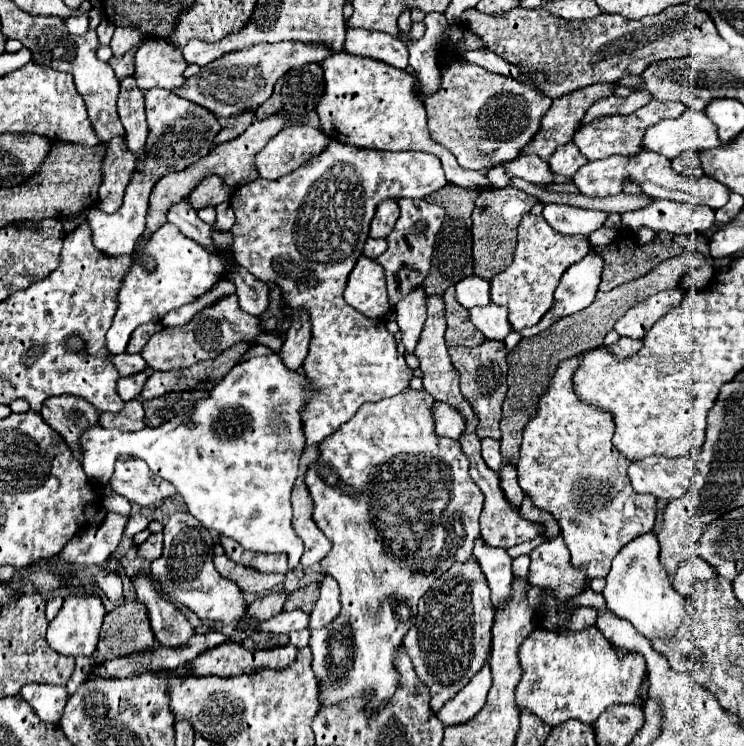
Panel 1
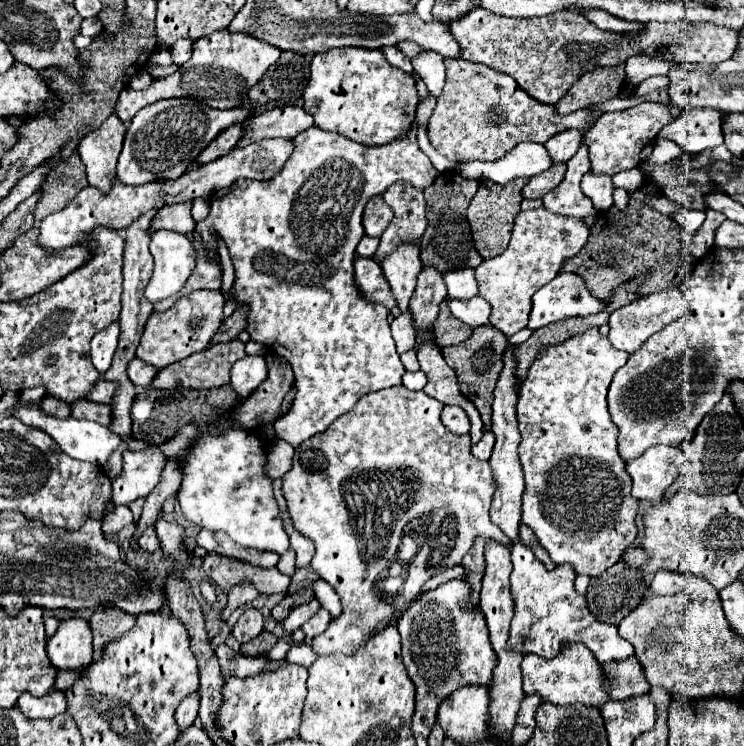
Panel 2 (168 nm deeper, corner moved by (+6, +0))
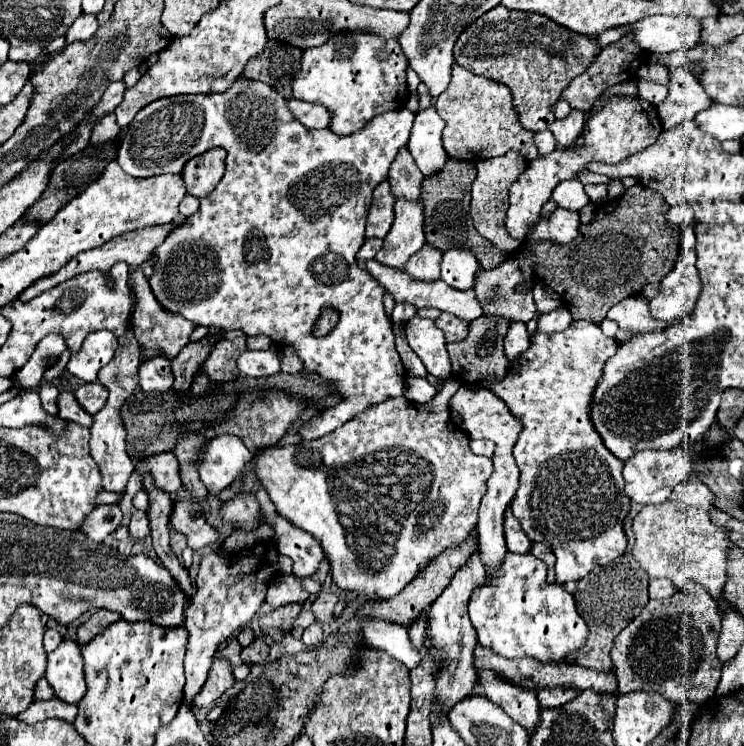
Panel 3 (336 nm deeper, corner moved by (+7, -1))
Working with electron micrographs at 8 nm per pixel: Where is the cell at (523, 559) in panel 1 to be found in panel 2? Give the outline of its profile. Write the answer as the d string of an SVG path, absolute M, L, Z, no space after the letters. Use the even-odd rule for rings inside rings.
M394 386L390 390L370 392L370 394L364 396L362 402L358 402L354 406L354 410L350 410L348 414L342 414L338 420L334 420L328 426L326 432L308 438L296 450L292 470L284 476L284 486L282 486L284 498L288 502L288 512L292 516L294 528L300 530L300 534L308 536L310 540L314 540L314 544L316 544L316 554L314 554L314 558L310 562L312 568L318 572L320 578L324 578L326 582L330 582L334 586L334 590L338 592L340 602L342 602L342 614L330 622L330 626L328 626L328 630L324 634L314 636L310 640L310 646L312 646L312 650L318 656L328 656L332 652L340 652L340 654L352 656L360 646L364 646L378 632L378 626L382 624L382 620L390 620L394 616L394 612L404 610L406 604L410 604L416 598L416 594L422 590L422 586L432 576L436 576L444 568L454 568L456 564L460 564L462 558L464 558L464 554L470 550L472 540L476 536L482 536L482 538L492 537L504 543L509 548L514 545L508 536L490 522L490 516L488 516L490 500L492 500L492 494L494 494L494 480L492 480L490 464L488 462L480 462L478 458L472 456L472 452L470 452L470 436L454 436L454 434L446 432L446 428L442 428L442 422L440 422L442 408L444 408L442 402L434 400L432 396L424 394L422 390L412 392L406 386ZM406 540L412 540L414 554L412 554L410 560L400 560L400 554L398 552L402 550L402 546L404 546Z

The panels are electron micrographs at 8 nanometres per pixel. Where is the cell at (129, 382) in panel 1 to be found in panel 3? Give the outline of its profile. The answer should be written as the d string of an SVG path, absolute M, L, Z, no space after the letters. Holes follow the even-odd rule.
M85 383L79 385L75 391L75 397L79 401L79 405L89 413L95 415L105 407L107 401L107 389L101 383Z

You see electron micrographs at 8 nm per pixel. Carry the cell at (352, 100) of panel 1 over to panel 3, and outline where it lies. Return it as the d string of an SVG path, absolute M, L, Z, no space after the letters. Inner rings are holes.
M343 33L343 35L333 35L329 37L323 45L319 47L309 47L301 55L301 69L295 75L291 89L293 97L309 103L321 103L331 109L333 121L329 125L331 131L337 135L349 135L361 129L369 117L375 117L377 113L393 111L393 109L403 109L403 105L409 99L407 91L407 79L405 79L405 69L409 61L401 51L399 39L381 39L375 33Z

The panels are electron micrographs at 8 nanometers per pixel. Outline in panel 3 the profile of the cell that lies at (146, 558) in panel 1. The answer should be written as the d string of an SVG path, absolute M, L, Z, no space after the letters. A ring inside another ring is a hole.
M139 509L133 511L131 523L129 523L129 533L133 535L133 539L141 539L141 537L147 537L151 533L149 519L147 519L145 511L139 511Z

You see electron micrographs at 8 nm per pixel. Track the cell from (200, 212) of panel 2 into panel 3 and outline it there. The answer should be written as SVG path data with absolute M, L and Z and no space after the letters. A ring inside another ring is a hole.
M185 195L183 201L179 203L179 217L181 217L181 219L191 217L197 209L199 209L199 199L193 197L193 195Z

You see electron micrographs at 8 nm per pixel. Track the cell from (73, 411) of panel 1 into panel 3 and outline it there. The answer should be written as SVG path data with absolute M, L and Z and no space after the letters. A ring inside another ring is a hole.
M43 381L37 389L39 397L41 397L41 405L43 409L49 413L49 415L57 415L57 395L59 395L59 389L53 385L53 383L47 383Z

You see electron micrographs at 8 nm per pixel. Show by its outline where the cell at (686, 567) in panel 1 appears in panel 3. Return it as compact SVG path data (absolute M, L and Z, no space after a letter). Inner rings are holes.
M651 579L649 581L649 597L651 599L665 599L671 597L675 593L673 583L665 581L665 579Z

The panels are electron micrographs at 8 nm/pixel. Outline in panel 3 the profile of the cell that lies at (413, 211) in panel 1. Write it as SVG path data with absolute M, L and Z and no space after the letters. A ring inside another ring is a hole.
M401 147L395 161L391 163L389 181L391 181L391 191L395 197L409 197L409 199L421 197L423 173L417 169L407 147Z

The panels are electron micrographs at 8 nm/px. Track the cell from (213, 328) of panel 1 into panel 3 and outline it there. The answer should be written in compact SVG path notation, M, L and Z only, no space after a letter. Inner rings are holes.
M131 269L129 271L129 285L135 291L135 307L133 307L133 317L131 317L131 327L135 333L135 339L139 341L139 345L143 349L161 349L165 353L165 357L173 359L177 357L177 353L189 343L189 335L195 329L193 323L189 323L187 319L181 319L181 315L173 315L173 313L165 313L165 309L161 309L161 305L157 305L157 299L153 297L147 277L141 273L139 269Z

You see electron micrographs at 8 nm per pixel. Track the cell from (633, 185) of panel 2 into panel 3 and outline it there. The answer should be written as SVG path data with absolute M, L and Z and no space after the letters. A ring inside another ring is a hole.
M581 171L575 179L579 179L583 185L587 185L587 183L609 183L609 181L611 181L609 177L595 175L595 173L591 173L591 171Z

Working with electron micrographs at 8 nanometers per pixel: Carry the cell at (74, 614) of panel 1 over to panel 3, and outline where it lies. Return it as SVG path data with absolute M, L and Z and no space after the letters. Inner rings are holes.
M63 641L53 653L49 653L45 679L57 699L73 705L83 699L87 685L83 679L83 661L77 643Z

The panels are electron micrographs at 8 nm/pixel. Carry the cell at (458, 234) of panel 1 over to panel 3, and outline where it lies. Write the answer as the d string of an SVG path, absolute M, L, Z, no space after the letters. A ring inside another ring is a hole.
M447 159L445 167L439 173L425 177L421 181L421 199L425 205L425 237L427 237L427 243L435 245L441 251L449 247L467 247L475 251L475 257L483 269L493 269L493 267L499 267L505 259L509 259L511 253L485 241L485 237L481 237L477 229L473 227L473 219L469 215L473 177L475 177L473 163Z

